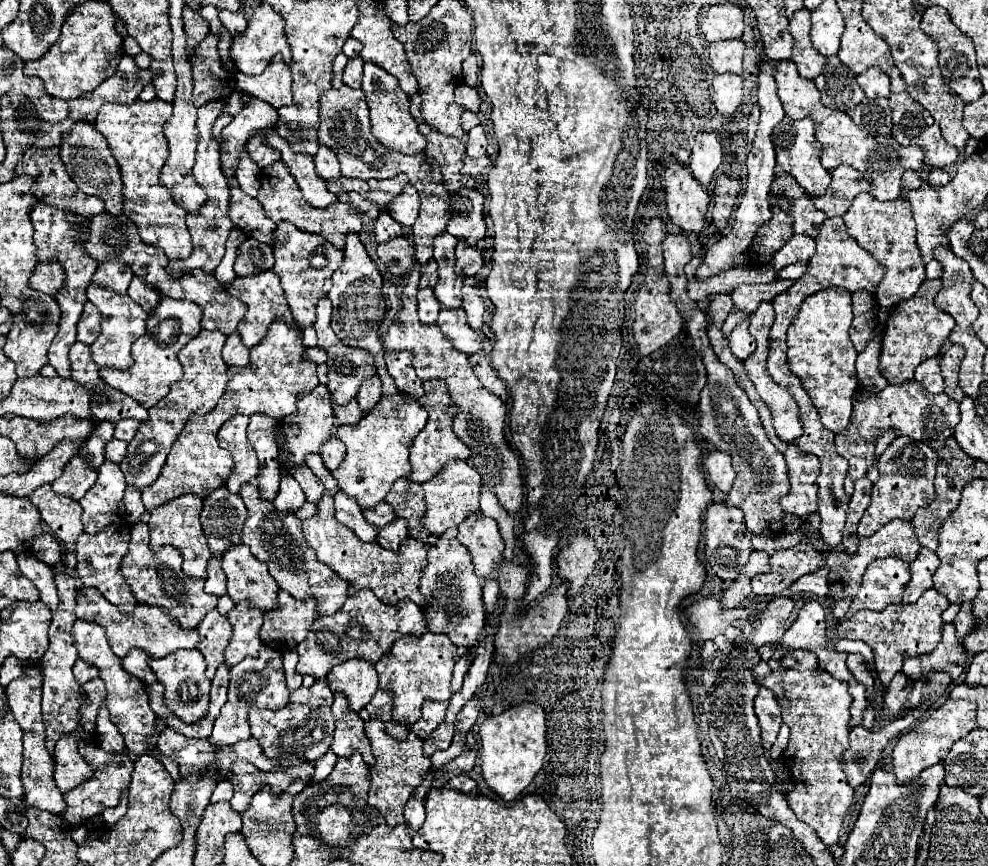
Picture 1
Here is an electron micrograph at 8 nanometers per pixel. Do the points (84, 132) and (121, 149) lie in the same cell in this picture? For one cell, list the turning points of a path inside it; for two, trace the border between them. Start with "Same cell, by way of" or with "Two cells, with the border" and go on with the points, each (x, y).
Two cells, with the border (93, 123), (98, 132), (106, 139), (107, 145), (112, 151), (112, 156), (114, 156), (120, 167), (122, 196), (124, 199), (122, 214)

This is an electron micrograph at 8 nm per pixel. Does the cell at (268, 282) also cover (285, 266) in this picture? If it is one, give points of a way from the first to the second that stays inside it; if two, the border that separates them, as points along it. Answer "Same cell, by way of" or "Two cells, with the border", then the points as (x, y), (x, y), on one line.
Two cells, with the border (272, 270), (280, 277), (282, 290), (284, 290), (288, 306), (290, 306), (291, 315), (293, 321), (295, 322), (295, 325)

